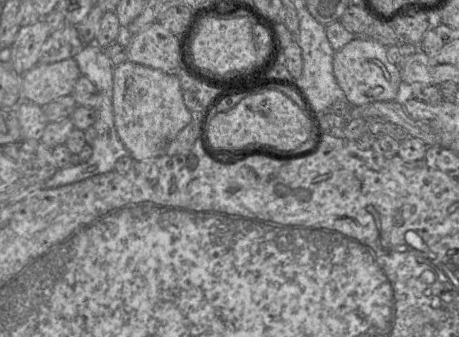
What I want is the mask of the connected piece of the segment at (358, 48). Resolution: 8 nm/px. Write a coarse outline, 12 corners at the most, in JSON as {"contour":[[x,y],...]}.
{"contour":[[355,37],[333,73],[352,106],[400,98],[387,47]]}

